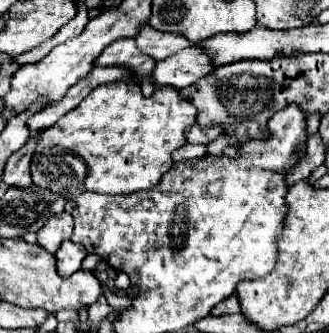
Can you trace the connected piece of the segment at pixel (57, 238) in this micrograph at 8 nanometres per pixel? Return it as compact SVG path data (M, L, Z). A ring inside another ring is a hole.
M59 213L53 215L39 231L37 231L37 243L49 251L55 253L59 249L59 245L69 239L73 233L73 217L69 213Z

